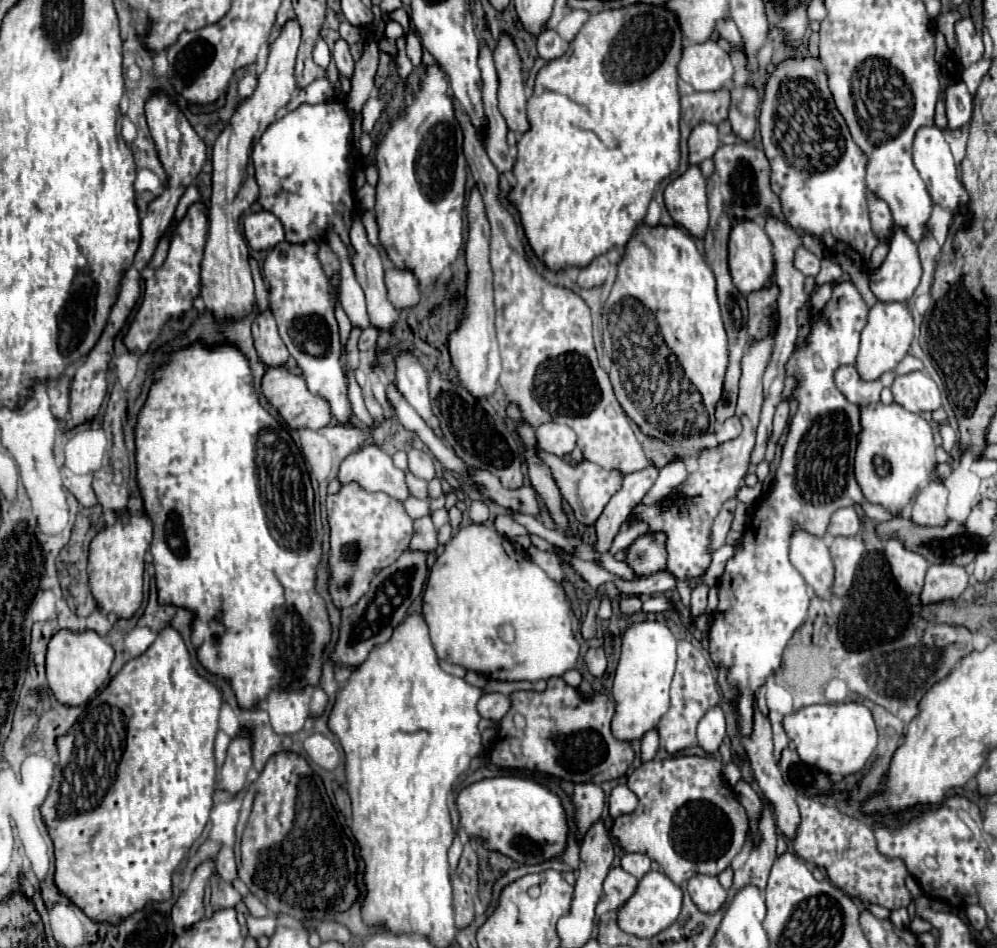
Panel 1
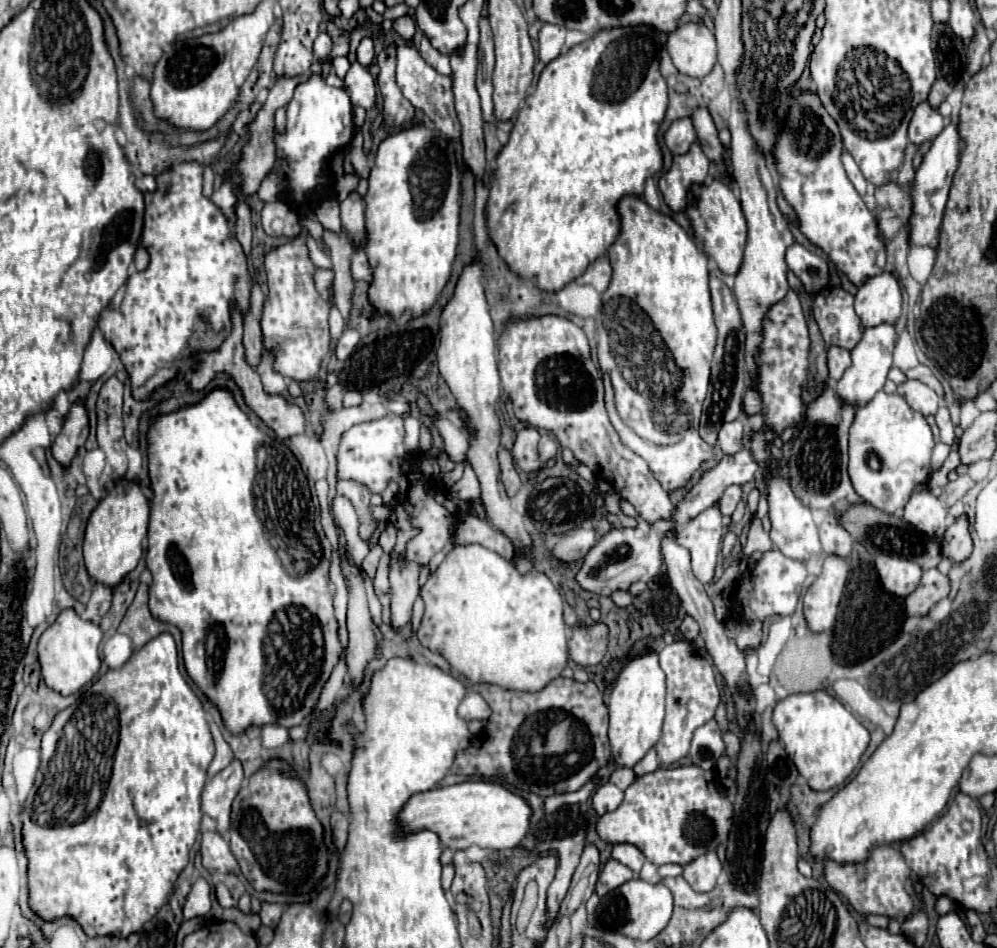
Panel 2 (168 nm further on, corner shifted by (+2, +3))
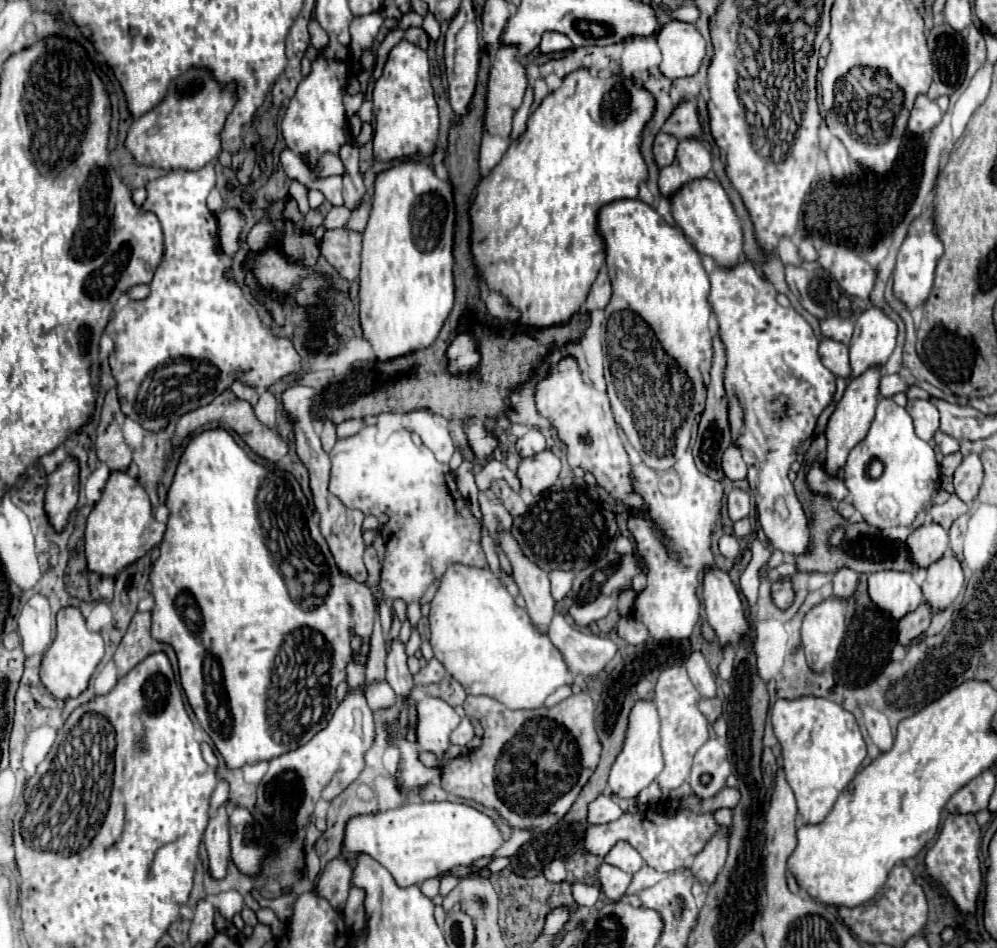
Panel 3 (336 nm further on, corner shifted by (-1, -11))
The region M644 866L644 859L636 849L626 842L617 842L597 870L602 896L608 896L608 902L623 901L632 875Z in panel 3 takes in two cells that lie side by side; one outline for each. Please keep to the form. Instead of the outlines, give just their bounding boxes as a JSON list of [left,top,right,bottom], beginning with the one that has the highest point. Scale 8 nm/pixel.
[[603,841,645,875],[596,863,632,902]]

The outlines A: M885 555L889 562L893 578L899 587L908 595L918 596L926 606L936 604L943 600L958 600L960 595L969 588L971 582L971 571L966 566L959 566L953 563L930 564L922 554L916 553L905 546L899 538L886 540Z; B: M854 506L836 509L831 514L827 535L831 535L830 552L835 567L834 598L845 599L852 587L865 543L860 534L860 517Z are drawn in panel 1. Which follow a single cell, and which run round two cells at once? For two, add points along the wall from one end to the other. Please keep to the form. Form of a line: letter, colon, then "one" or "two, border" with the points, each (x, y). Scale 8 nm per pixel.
A: two, border (930, 564), (926, 570), (922, 589), (918, 596)
B: two, border (859, 534), (837, 535), (832, 538)

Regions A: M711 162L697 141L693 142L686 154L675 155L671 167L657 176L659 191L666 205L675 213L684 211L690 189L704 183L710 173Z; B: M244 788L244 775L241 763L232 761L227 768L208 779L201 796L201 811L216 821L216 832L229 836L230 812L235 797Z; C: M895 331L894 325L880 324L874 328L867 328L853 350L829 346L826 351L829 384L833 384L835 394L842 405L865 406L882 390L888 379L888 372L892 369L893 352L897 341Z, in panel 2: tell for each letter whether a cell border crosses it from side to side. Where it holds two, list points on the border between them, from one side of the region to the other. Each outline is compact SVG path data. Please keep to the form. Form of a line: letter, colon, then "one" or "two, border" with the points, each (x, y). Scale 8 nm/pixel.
A: one
B: one
C: two, border (850, 351), (850, 365), (833, 384)

